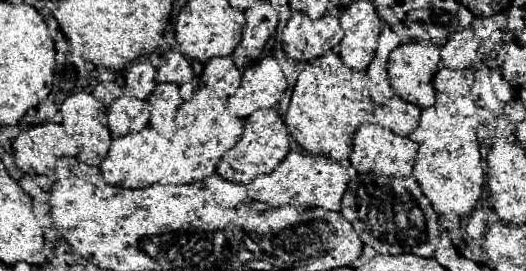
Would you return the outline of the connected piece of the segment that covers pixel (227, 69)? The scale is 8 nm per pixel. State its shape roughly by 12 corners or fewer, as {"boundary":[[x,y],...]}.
{"boundary":[[231,55],[207,59],[203,81],[221,97],[241,85]]}

